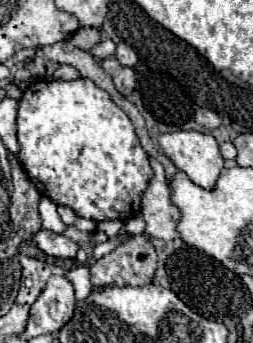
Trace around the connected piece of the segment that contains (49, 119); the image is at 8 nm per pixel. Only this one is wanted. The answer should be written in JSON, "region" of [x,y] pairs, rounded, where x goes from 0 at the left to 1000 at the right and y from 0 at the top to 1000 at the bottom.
{"region":[[[162,233],[123,245],[75,286],[67,414],[75,472],[162,571],[186,571],[217,595],[273,601],[304,630],[383,647],[439,636],[510,641],[549,624],[565,548],[581,548],[581,525],[597,525],[581,443],[557,431],[510,338],[360,233]]]}

